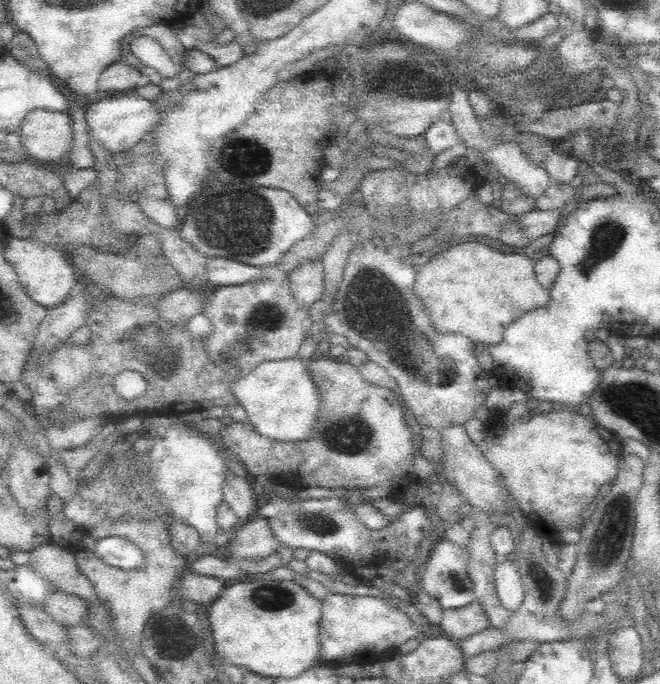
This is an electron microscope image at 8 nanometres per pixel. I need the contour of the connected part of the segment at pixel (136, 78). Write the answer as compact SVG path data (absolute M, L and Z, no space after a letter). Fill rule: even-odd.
M114 62L114 64L106 66L104 72L100 74L98 90L102 94L112 94L112 92L126 94L124 90L140 86L140 78L142 78L142 74L136 68L120 64L120 62Z

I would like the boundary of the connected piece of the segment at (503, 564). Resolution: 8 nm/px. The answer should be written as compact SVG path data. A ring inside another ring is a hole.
M500 560L498 568L496 568L494 584L496 584L498 600L506 610L510 610L510 612L524 610L522 608L522 604L524 604L524 582L522 582L522 576L520 576L518 568L514 566L514 562Z

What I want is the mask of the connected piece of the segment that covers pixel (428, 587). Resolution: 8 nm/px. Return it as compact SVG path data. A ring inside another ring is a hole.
M446 540L436 542L430 560L422 566L420 580L416 582L420 592L438 598L440 606L446 608L446 610L464 608L468 604L474 604L476 602L476 598L474 598L474 584L472 584L472 580L468 576L468 560L466 558L468 558L466 550L458 550L456 546L452 546Z

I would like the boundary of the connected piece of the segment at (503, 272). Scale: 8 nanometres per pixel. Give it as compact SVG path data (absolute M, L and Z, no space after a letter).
M474 238L452 242L446 252L444 248L438 248L438 252L442 254L418 270L414 292L430 312L430 320L440 334L458 334L466 336L474 344L482 342L486 346L496 346L502 340L508 324L518 322L522 316L526 316L526 312L532 312L534 308L546 306L550 302L550 292L538 282L536 276L536 260L530 260L524 254L504 254L476 242Z

